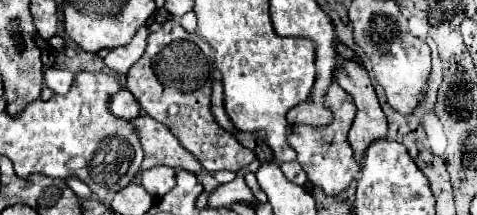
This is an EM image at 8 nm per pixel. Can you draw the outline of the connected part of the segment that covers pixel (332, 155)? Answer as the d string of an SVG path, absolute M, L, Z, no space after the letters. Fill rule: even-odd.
M336 82L328 90L326 104L334 112L334 122L328 128L304 128L304 126L292 128L292 126L288 126L288 142L296 150L298 162L302 164L302 168L308 172L308 180L332 196L332 194L344 192L346 186L358 176L358 170L360 170L352 156L350 144L346 140L352 120L356 116L356 106L354 106L352 96L348 96L348 92L344 92Z

